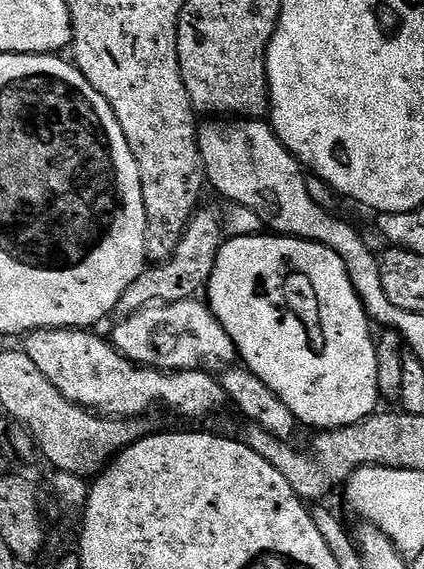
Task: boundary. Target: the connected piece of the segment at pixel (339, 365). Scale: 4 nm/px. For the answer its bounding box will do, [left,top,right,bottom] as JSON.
[207,232,378,431]

